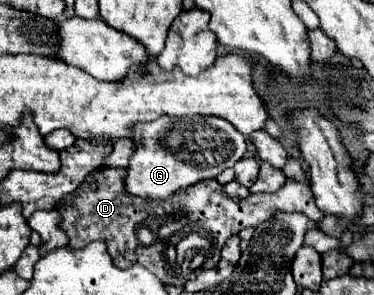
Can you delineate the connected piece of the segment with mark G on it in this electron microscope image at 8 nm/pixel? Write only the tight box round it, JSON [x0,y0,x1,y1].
[126,116,246,198]

